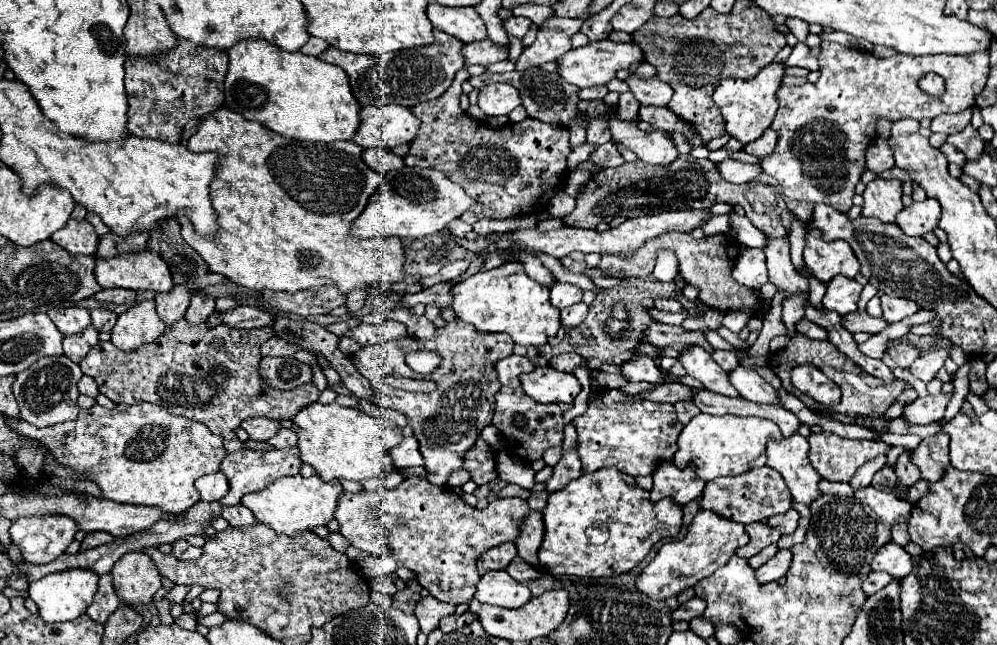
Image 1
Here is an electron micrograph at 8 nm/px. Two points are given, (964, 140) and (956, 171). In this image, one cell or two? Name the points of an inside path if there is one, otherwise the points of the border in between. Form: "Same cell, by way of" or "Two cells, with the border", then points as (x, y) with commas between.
Two cells, with the border (947, 142), (951, 143), (951, 145), (954, 145), (957, 149), (959, 149), (959, 151), (962, 151), (968, 160)

